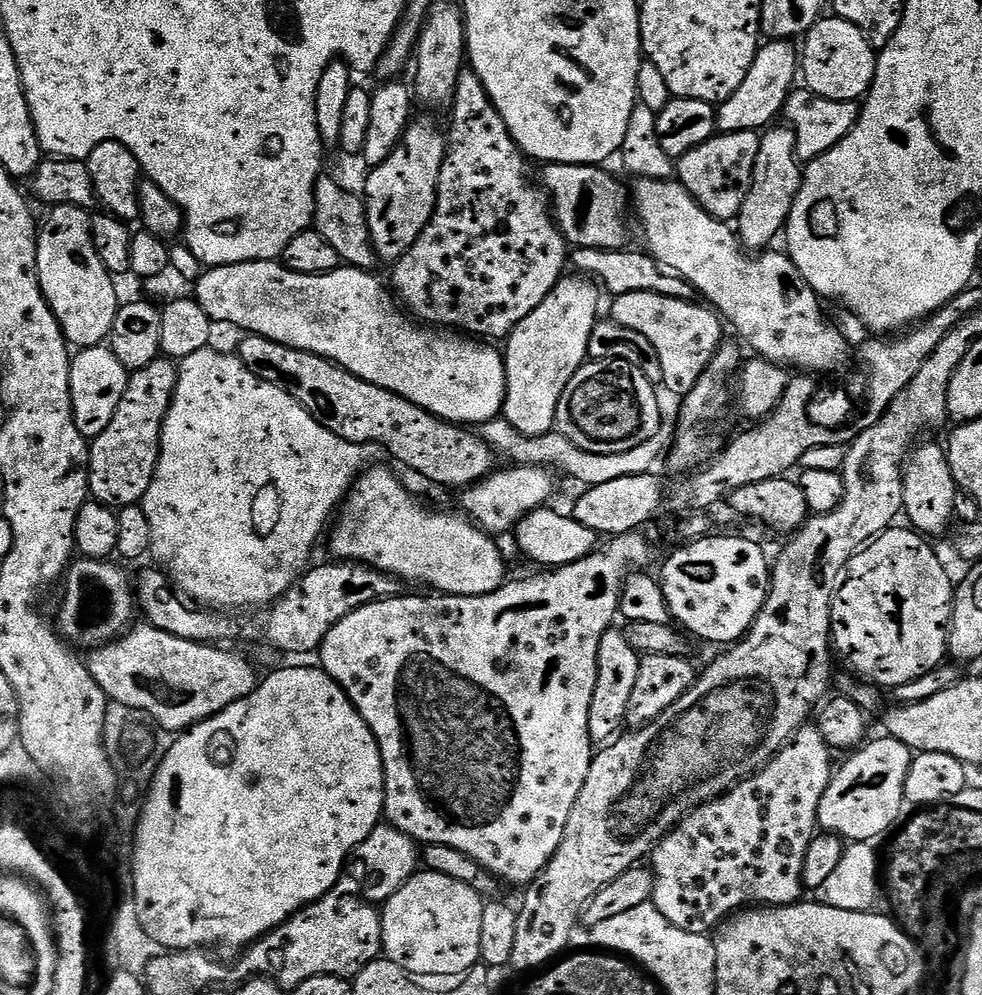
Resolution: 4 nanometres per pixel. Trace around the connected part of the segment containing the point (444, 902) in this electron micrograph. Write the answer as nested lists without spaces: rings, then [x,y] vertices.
[[[417,871],[382,905],[383,955],[413,978],[463,977],[480,960],[484,906],[480,893],[468,884],[454,882],[446,874]]]

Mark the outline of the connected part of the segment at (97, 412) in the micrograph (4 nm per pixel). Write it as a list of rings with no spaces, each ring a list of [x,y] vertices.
[[[111,347],[81,348],[72,356],[70,370],[70,394],[72,395],[72,413],[74,422],[80,433],[86,438],[94,438],[110,426],[110,418],[114,418],[114,410],[118,410],[118,402],[122,402],[122,394],[126,394],[129,369],[118,362]]]

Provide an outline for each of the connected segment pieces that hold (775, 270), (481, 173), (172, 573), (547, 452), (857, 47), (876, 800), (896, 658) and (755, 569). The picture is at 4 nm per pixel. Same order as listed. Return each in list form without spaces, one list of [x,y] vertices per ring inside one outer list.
[[[637,179],[635,184],[636,189],[631,189],[630,196],[634,201],[634,212],[636,208],[636,216],[640,219],[640,228],[644,231],[643,247],[648,255],[670,270],[678,270],[678,274],[694,285],[697,293],[729,325],[732,323],[736,327],[735,335],[745,345],[748,343],[759,359],[769,360],[772,364],[787,366],[789,369],[796,368],[792,370],[799,370],[804,374],[832,374],[828,372],[838,371],[847,362],[848,344],[844,341],[843,334],[834,325],[828,324],[820,309],[821,297],[817,296],[810,282],[802,278],[802,270],[794,266],[787,254],[783,251],[772,252],[773,250],[761,251],[759,255],[749,254],[742,247],[733,225],[715,220],[709,212],[702,210],[700,203],[675,179]]]
[[[465,70],[460,73],[460,81],[456,87],[456,100],[458,105],[460,104],[460,141],[453,148],[451,145],[446,156],[446,163],[440,171],[438,186],[436,187],[434,214],[428,225],[422,230],[418,242],[414,242],[414,246],[410,246],[410,250],[406,250],[402,259],[395,261],[393,268],[396,269],[392,272],[393,285],[391,284],[391,287],[394,289],[399,303],[417,321],[427,322],[432,326],[443,326],[448,330],[463,330],[476,338],[490,338],[486,336],[506,338],[515,330],[518,322],[522,322],[522,318],[526,318],[526,314],[530,314],[534,310],[538,310],[538,306],[542,306],[542,302],[550,294],[550,290],[554,290],[556,283],[565,275],[566,269],[564,267],[569,267],[570,264],[570,245],[560,232],[560,227],[556,225],[547,192],[537,181],[536,184],[532,181],[532,176],[528,173],[529,161],[514,142],[506,122],[502,122],[498,110],[493,106],[492,100],[486,94],[486,90],[475,72]]]
[[[216,346],[198,350],[198,354],[190,354],[179,361],[174,398],[160,435],[160,457],[156,463],[154,478],[142,501],[146,518],[150,518],[151,555],[156,556],[157,565],[166,569],[173,585],[197,605],[213,610],[256,610],[261,606],[271,606],[304,575],[310,564],[308,559],[312,556],[312,547],[315,546],[324,523],[326,528],[330,517],[347,496],[356,477],[375,461],[372,459],[376,452],[378,453],[378,448],[375,444],[351,444],[338,438],[338,434],[326,430],[326,426],[319,424],[289,392],[250,374],[248,367],[240,361],[239,355],[227,356],[226,353],[219,352]]]
[[[497,418],[484,424],[482,435],[485,442],[492,447],[492,451],[501,457],[509,456],[512,459],[509,461],[520,466],[553,466],[552,464],[554,464],[562,471],[569,472],[574,479],[581,480],[581,485],[584,486],[614,482],[614,478],[630,478],[643,472],[652,472],[654,468],[652,463],[659,456],[661,459],[665,455],[670,444],[669,437],[658,434],[654,438],[642,442],[642,446],[634,446],[634,450],[626,450],[622,454],[590,454],[586,450],[574,446],[574,442],[566,439],[561,432],[553,430],[541,436],[523,436],[503,418]]]
[[[832,14],[817,20],[816,25],[803,37],[802,43],[802,80],[805,80],[807,91],[827,100],[859,101],[868,95],[872,79],[876,73],[877,49],[866,42],[858,26],[841,20]]]
[[[881,735],[881,740],[869,739],[863,746],[855,749],[844,765],[835,769],[833,778],[828,783],[826,794],[822,794],[820,803],[819,827],[826,832],[834,832],[848,842],[872,842],[875,836],[880,836],[900,816],[900,811],[906,808],[904,787],[906,774],[912,765],[914,755],[912,749],[898,742],[893,736]]]
[[[893,526],[888,528],[876,537],[874,540],[868,541],[848,564],[846,575],[843,577],[842,583],[836,589],[836,597],[832,600],[832,642],[837,653],[840,652],[848,659],[848,664],[860,676],[865,676],[868,680],[873,680],[876,684],[881,684],[884,688],[895,690],[901,688],[906,682],[910,682],[914,678],[918,678],[922,674],[926,674],[930,670],[940,667],[945,663],[948,656],[948,623],[952,621],[952,598],[954,595],[954,580],[948,577],[948,572],[944,569],[942,561],[936,557],[936,552],[931,548],[929,541],[925,539],[921,533],[913,530],[911,527]]]
[[[709,534],[701,540],[685,543],[664,564],[664,597],[672,611],[673,621],[689,637],[697,636],[708,644],[731,646],[747,636],[752,624],[758,618],[768,597],[770,587],[770,556],[763,552],[752,540],[744,536],[715,536]]]

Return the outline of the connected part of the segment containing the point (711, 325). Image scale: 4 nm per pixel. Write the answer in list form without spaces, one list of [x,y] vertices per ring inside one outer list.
[[[649,292],[622,294],[611,302],[610,318],[618,322],[618,326],[638,330],[638,334],[642,334],[642,338],[648,339],[650,346],[654,346],[658,362],[662,362],[663,391],[673,392],[677,398],[688,396],[690,390],[698,386],[698,378],[702,378],[706,366],[710,366],[725,339],[725,325],[721,317],[707,303],[666,298],[662,294]]]

